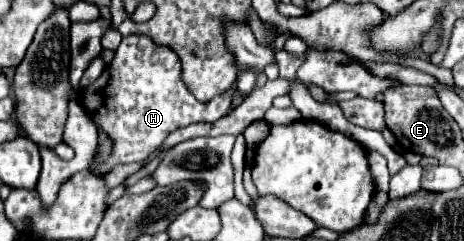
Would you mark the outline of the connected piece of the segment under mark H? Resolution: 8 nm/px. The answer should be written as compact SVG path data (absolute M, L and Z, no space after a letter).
M126 35L112 63L104 69L100 79L80 93L80 103L92 121L114 139L114 153L106 167L100 169L104 175L116 163L134 163L146 159L162 141L176 129L192 123L214 123L230 111L230 101L236 91L236 83L224 95L208 103L200 103L184 87L182 63L176 51L168 45L158 45L148 35Z

